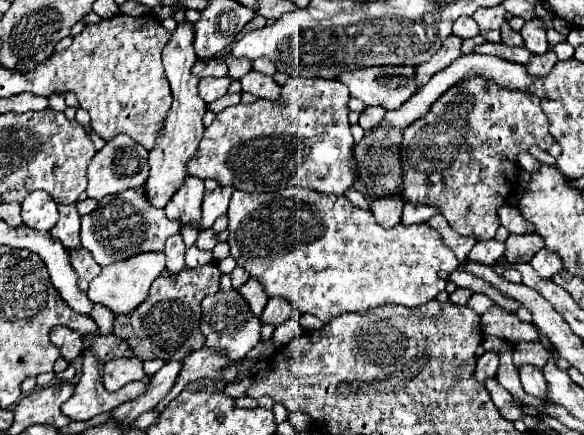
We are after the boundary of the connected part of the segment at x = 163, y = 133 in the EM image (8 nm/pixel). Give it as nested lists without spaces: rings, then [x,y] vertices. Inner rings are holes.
[[[191,22],[179,24],[177,30],[171,34],[171,40],[163,48],[163,68],[165,68],[167,80],[171,84],[173,104],[163,120],[163,128],[159,130],[155,146],[149,152],[149,168],[151,170],[149,170],[149,178],[145,184],[145,192],[151,200],[151,204],[155,204],[157,208],[165,208],[167,200],[175,194],[175,190],[187,176],[187,170],[183,168],[185,160],[189,160],[197,152],[197,144],[205,130],[201,118],[207,110],[207,104],[197,94],[199,80],[195,80],[195,76],[191,76],[191,64],[195,64],[195,62],[197,62],[197,56],[193,50],[193,24]]]

